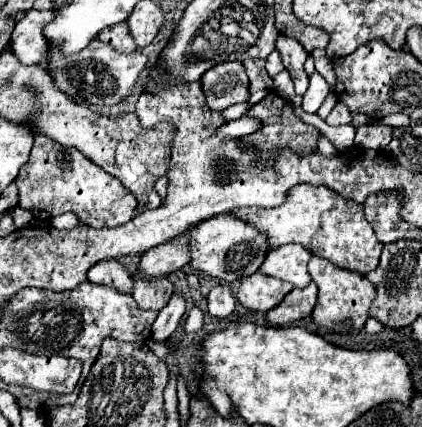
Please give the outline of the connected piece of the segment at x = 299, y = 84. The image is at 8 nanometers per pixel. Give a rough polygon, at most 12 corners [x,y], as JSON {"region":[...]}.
{"region":[[287,35],[275,43],[291,73],[295,93],[303,96],[309,76],[303,63],[309,53]]}

